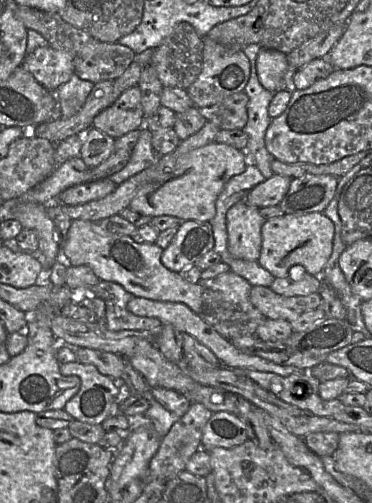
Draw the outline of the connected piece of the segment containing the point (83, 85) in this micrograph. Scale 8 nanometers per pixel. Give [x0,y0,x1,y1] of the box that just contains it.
[54,74,94,119]

